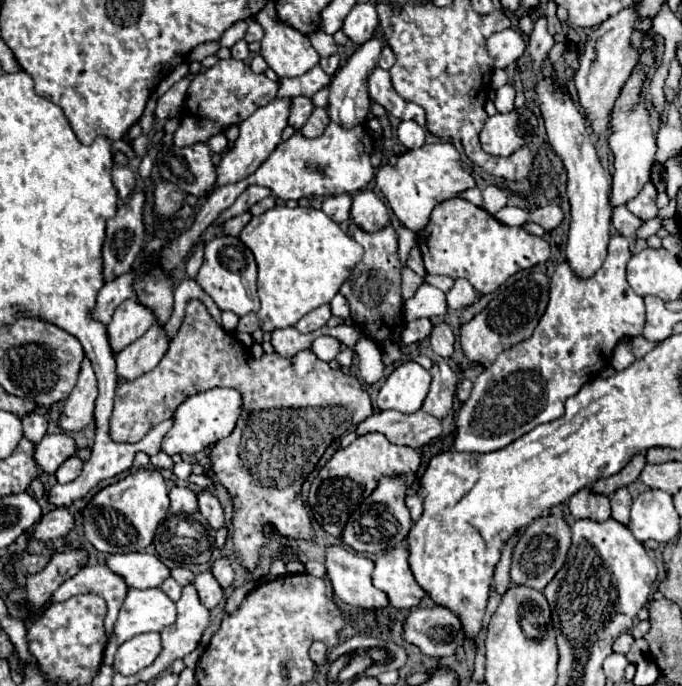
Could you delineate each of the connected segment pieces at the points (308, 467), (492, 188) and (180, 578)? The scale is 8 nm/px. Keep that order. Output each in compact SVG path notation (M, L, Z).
M191 299L185 309L183 325L171 339L169 349L159 365L139 379L123 383L123 393L121 383L117 383L115 409L111 415L111 439L117 443L137 443L155 425L173 417L183 399L215 387L233 387L243 395L241 433L227 437L227 449L213 449L211 461L217 481L229 489L237 507L233 519L235 551L247 569L255 569L259 563L259 551L267 543L267 535L263 533L265 523L275 527L283 537L313 539L313 527L301 501L301 483L315 469L317 461L335 441L335 437L341 437L347 429L353 431L363 419L373 415L375 409L371 405L369 393L361 389L357 377L345 375L341 369L331 369L329 363L321 361L313 351L299 351L299 355L291 359L273 353L255 361L245 345L241 345L231 333L223 331L213 321L207 307L199 299Z
M487 185L487 187L483 189L483 199L485 199L483 209L485 209L487 213L495 215L499 209L503 209L503 207L507 205L509 197L513 197L513 195L515 195L515 191L511 191L511 189L501 189L501 187L497 187L497 185Z
M175 567L175 569L171 569L171 577L179 583L179 585L189 585L189 583L193 583L193 579L195 579L195 573L193 571L189 571L189 569L185 569L185 567Z

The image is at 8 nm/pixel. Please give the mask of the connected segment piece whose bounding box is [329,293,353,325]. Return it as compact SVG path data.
M337 293L337 295L333 297L333 301L329 303L329 307L331 307L331 313L333 313L333 315L339 315L339 317L345 319L347 325L353 325L351 317L349 317L349 303L347 303L347 299L345 299L341 293Z

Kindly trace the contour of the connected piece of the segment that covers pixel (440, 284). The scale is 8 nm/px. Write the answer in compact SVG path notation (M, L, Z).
M427 275L425 281L429 285L435 285L437 289L441 289L443 293L447 293L453 287L453 279L451 277L443 277L443 275Z

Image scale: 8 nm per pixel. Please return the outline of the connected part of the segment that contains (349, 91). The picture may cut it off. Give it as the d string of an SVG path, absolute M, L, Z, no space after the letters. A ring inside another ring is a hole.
M383 33L375 35L371 41L357 47L355 55L347 61L347 65L343 69L339 69L339 73L333 75L329 103L327 103L327 111L329 111L331 121L343 123L343 127L355 127L355 123L365 123L367 121L367 115L369 115L369 109L371 109L371 99L369 99L369 93L367 93L367 75L377 67L379 53L385 45L387 45L387 41L385 41Z

